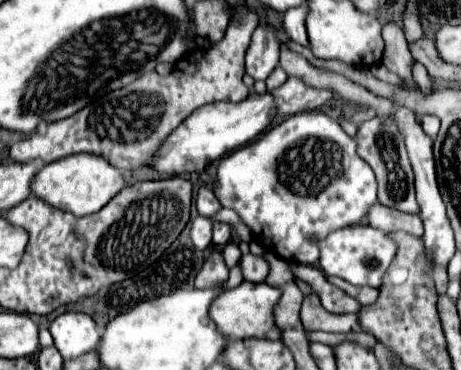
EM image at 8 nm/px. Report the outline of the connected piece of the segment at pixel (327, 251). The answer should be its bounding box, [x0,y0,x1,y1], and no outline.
[320,225,396,287]

